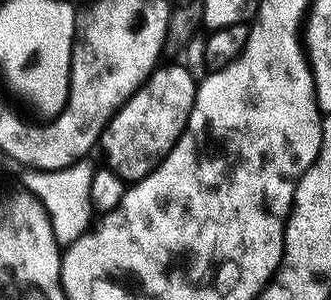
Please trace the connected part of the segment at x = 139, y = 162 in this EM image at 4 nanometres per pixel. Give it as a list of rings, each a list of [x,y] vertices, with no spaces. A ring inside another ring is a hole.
[[[167,65],[155,72],[135,90],[135,94],[120,109],[115,110],[103,129],[101,150],[106,168],[111,169],[125,183],[145,179],[177,143],[189,123],[193,111],[197,77],[183,65]]]

